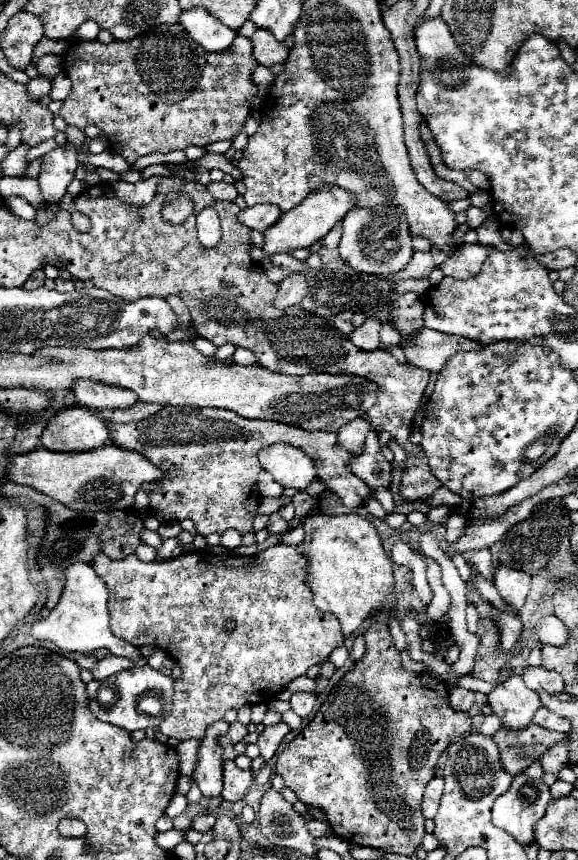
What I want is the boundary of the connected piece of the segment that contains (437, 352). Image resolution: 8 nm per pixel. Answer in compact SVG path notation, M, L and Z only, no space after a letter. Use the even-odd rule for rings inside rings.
M424 329L420 331L420 335L416 335L416 343L400 343L400 347L404 349L410 365L440 373L452 355L456 355L458 351L474 351L482 345L460 335L446 335Z

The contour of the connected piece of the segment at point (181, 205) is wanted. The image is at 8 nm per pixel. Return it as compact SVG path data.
M180 196L175 200L167 199L162 209L162 215L166 221L178 225L192 213L192 201L189 197Z

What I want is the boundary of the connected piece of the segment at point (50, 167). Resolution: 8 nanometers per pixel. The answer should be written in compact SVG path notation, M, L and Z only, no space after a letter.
M72 143L56 147L54 151L50 151L42 157L38 183L40 183L42 195L48 203L58 203L62 199L70 181L74 179L76 167L78 167L76 147Z

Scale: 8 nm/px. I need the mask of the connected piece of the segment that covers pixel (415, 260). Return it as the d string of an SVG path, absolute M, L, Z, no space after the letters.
M416 251L412 255L412 263L402 269L400 273L396 273L394 277L390 277L392 281L400 281L400 279L424 279L430 275L430 271L434 269L434 259L432 253L420 253Z

